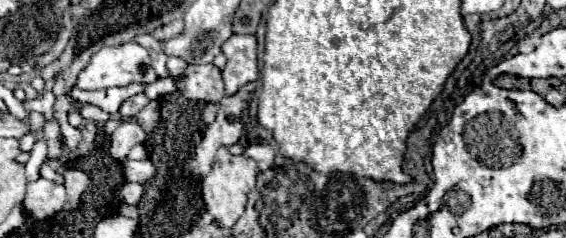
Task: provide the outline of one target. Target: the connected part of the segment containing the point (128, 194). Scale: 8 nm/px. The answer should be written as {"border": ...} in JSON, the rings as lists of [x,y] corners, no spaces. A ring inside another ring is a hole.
{"border":[[[124,183],[120,189],[120,199],[128,205],[136,205],[140,201],[142,193],[144,193],[144,189],[140,183]]]}

